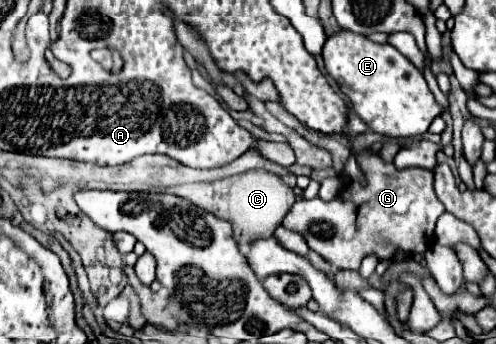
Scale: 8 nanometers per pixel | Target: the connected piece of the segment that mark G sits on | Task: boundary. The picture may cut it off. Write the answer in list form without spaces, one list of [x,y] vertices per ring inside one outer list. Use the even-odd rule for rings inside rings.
[[[369,147],[359,151],[355,157],[367,179],[365,185],[359,181],[349,181],[347,201],[343,197],[335,197],[333,201],[323,201],[319,197],[311,201],[295,201],[291,211],[285,215],[283,225],[303,233],[309,249],[317,251],[337,269],[359,269],[361,259],[367,255],[375,255],[379,261],[387,263],[395,259],[397,251],[403,251],[407,257],[417,253],[423,255],[433,245],[435,223],[445,211],[433,191],[433,171],[419,167],[397,169],[393,163],[385,163],[379,153],[373,153]],[[375,233],[389,235],[391,245],[377,245],[373,241]]]

